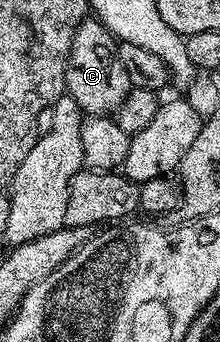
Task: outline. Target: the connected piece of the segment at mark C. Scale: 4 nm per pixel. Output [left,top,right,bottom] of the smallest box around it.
[65,19,130,115]

